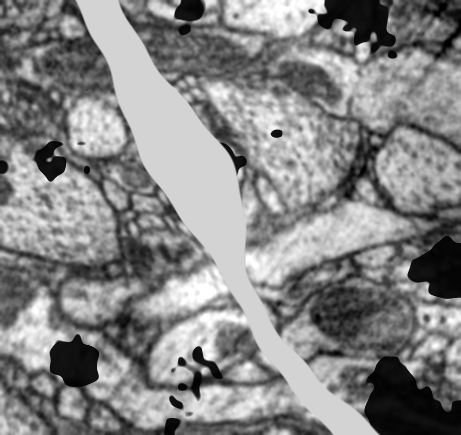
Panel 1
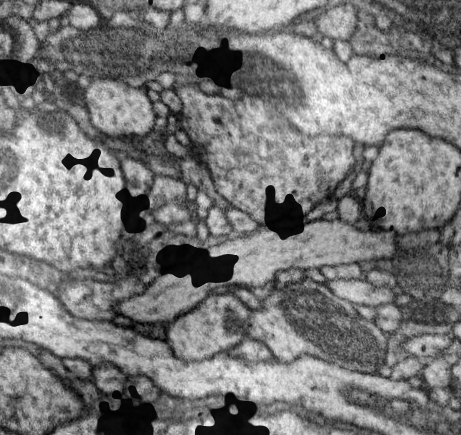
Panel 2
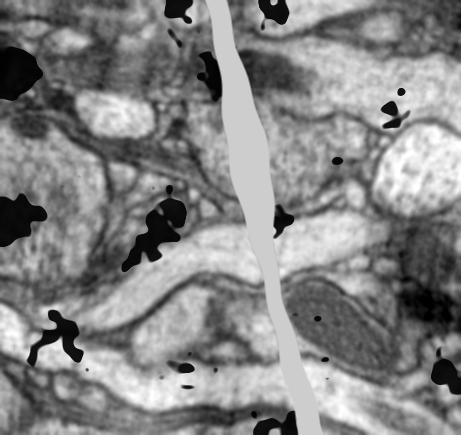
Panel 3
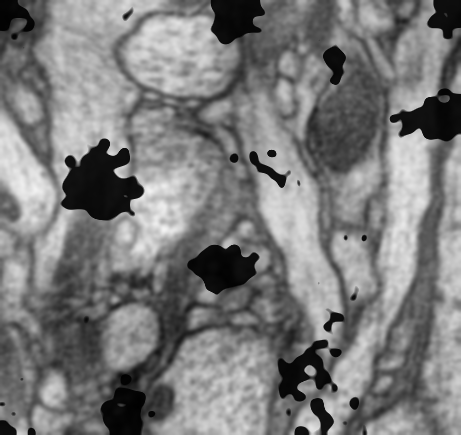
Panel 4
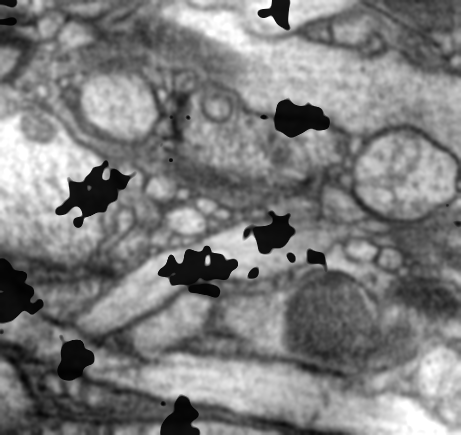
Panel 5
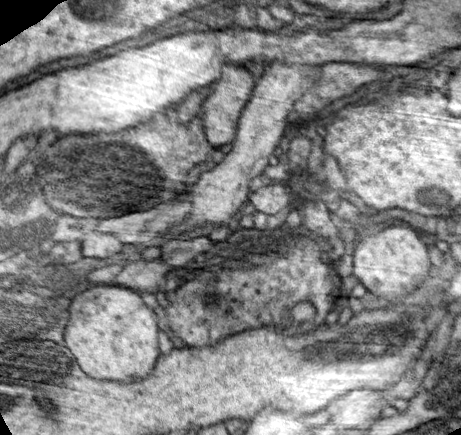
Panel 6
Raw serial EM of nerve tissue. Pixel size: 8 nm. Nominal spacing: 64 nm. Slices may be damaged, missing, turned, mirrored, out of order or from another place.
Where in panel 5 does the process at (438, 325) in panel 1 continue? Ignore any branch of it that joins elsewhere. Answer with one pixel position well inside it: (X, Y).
(453, 328)

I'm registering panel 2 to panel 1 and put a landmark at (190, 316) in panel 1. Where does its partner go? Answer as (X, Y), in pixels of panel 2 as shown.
(194, 306)

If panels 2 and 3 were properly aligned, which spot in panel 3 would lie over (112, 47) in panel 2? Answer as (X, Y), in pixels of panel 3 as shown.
(115, 64)

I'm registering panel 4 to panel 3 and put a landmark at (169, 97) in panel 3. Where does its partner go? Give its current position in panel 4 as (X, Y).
(103, 296)

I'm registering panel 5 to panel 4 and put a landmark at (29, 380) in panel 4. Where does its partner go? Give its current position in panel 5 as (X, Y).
(89, 8)

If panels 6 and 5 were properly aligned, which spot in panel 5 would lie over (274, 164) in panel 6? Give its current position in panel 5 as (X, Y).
(155, 248)

